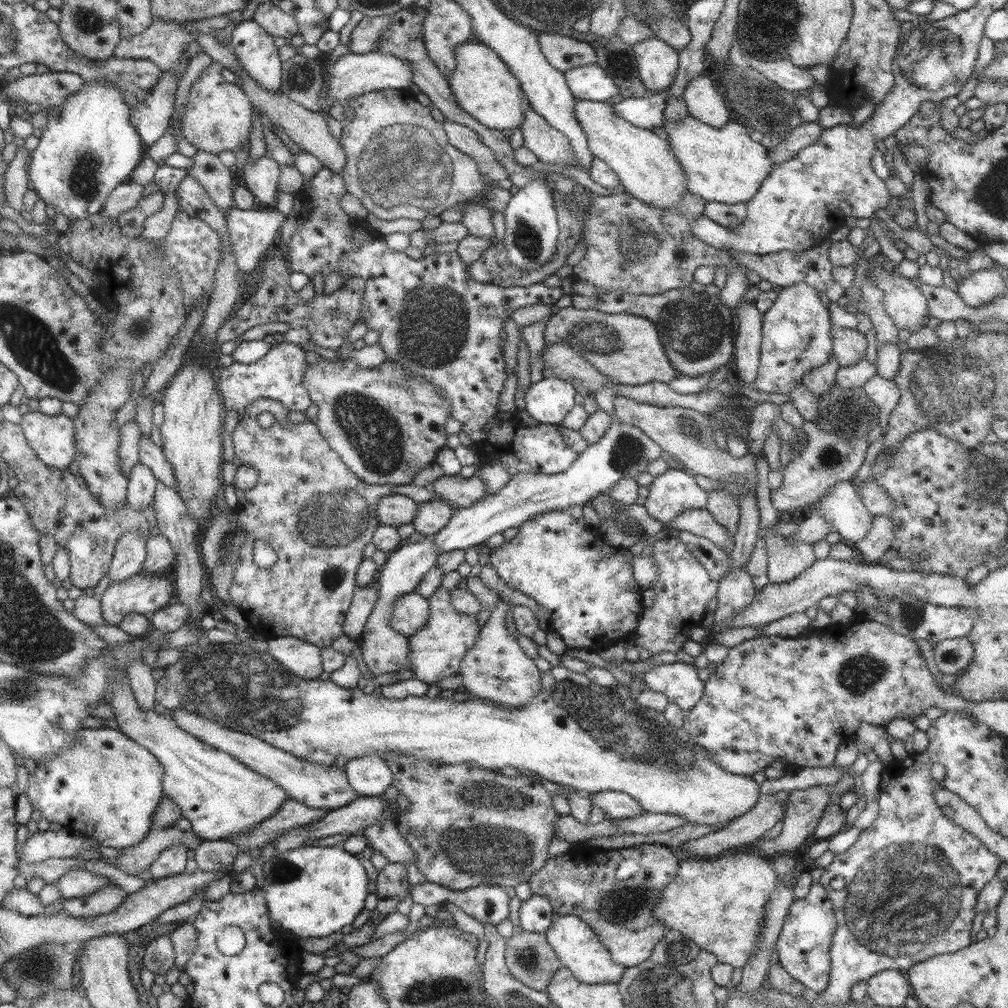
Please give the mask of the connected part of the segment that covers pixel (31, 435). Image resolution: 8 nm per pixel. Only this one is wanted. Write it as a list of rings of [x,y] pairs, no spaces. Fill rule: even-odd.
[[[38,410],[24,415],[21,426],[31,448],[49,466],[67,469],[67,466],[76,460],[74,419],[62,413],[51,416]]]

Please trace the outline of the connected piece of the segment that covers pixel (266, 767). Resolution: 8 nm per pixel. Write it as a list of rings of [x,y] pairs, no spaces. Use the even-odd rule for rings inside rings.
[[[182,707],[175,708],[171,716],[173,716],[173,721],[175,721],[175,725],[179,729],[197,738],[201,743],[207,743],[207,746],[211,748],[230,754],[233,758],[243,763],[243,766],[250,767],[251,770],[257,771],[266,779],[271,779],[273,782],[278,783],[291,799],[309,808],[336,809],[337,807],[345,806],[357,797],[353,787],[347,782],[343,770],[339,770],[333,764],[326,767],[325,765],[309,763],[304,759],[291,756],[279,750],[278,747],[263,742],[261,739],[215,725],[215,723],[200,717],[195,712],[189,712]]]

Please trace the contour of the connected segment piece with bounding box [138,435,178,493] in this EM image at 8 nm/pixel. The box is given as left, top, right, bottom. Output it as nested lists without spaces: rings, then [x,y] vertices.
[[[140,436],[138,462],[144,464],[153,473],[153,476],[165,486],[170,486],[178,493],[178,482],[174,477],[174,467],[171,466],[162,453],[160,447],[154,445],[146,436]]]

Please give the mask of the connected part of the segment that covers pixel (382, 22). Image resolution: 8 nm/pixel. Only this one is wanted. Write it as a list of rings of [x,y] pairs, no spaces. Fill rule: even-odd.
[[[389,16],[363,17],[350,33],[349,52],[363,54],[376,50],[376,42],[380,39],[380,34],[388,29],[389,25]]]

